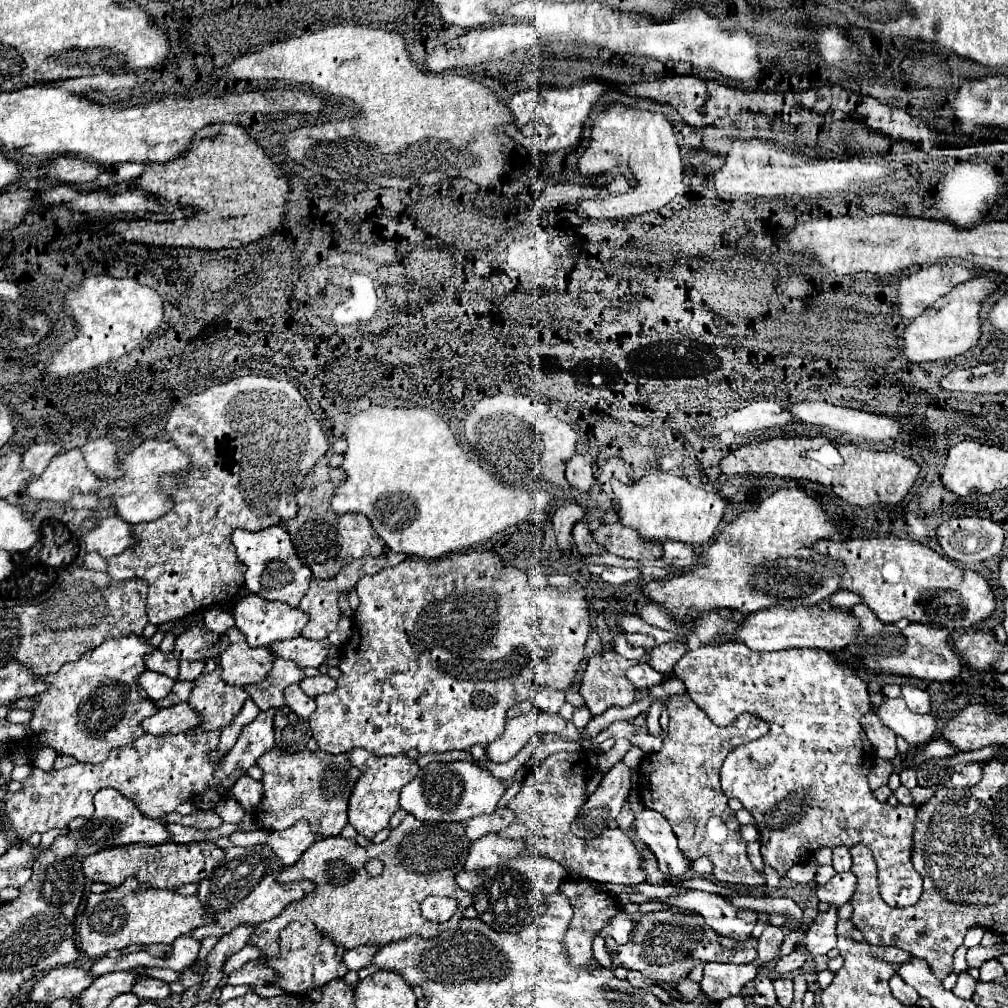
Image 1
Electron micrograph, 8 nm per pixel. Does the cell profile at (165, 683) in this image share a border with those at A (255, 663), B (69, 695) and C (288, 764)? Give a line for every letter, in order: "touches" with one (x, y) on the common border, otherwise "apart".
A: apart
B: touches (142, 686)
C: apart

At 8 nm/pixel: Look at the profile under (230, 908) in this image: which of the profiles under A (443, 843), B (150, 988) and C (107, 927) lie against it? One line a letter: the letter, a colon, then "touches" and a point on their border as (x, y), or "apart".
A: touches (294, 901)
B: apart
C: touches (207, 911)

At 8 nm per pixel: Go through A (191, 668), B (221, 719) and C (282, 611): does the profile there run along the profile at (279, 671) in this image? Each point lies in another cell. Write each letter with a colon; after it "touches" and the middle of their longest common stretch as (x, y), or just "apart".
A: apart
B: touches (247, 692)
C: apart

